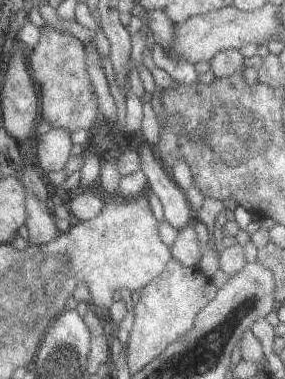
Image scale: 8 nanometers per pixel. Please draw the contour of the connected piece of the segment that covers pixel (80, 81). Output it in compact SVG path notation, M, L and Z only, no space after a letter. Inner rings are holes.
M46 25L39 30L38 41L28 55L28 71L30 71L30 77L32 77L31 82L40 85L40 118L44 117L52 128L62 128L68 133L78 129L91 131L96 125L94 120L98 115L99 105L85 68L83 43L74 36L59 32Z

